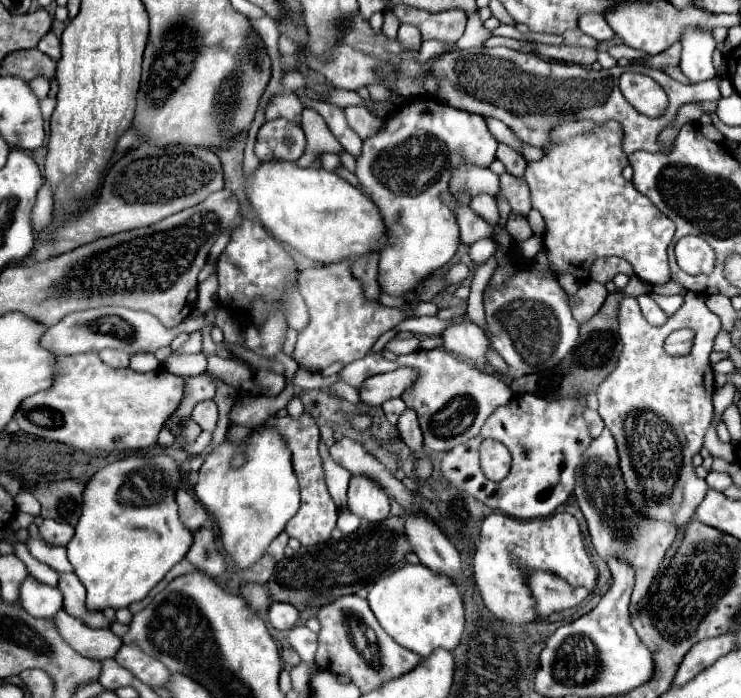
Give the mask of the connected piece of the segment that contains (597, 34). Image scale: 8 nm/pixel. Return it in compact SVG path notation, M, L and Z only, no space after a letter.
M587 12L587 14L581 14L579 18L579 28L581 32L593 36L595 40L599 42L605 42L605 40L611 40L615 36L615 32L609 28L609 24L605 22L605 18L597 12Z

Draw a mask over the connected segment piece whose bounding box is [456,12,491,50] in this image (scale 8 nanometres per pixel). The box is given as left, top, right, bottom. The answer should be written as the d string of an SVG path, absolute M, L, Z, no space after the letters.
M477 12L467 20L467 30L465 34L461 36L461 40L457 42L457 48L481 48L483 46L483 40L487 40L491 34L483 28L483 22L479 20Z

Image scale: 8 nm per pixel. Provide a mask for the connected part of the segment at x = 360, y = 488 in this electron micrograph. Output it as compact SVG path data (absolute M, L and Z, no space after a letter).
M353 474L349 480L349 510L363 520L377 522L389 516L389 496L375 480Z

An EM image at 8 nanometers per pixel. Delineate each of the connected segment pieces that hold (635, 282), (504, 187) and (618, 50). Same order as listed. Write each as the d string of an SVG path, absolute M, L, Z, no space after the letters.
M631 276L629 284L627 284L625 288L621 288L621 290L615 290L615 292L621 292L621 294L625 294L625 296L633 296L633 298L637 298L637 296L649 292L649 286L647 286L645 282L641 282L637 276Z
M501 174L499 176L499 194L495 196L497 200L505 198L511 206L511 212L527 216L531 210L531 202L529 202L529 188L525 186L523 180L519 178L511 178L511 174Z
M619 44L619 46L611 46L607 52L609 52L615 60L619 60L619 58L639 58L639 56L647 56L645 52L635 50L635 48L629 48L629 46L623 46L623 44Z

